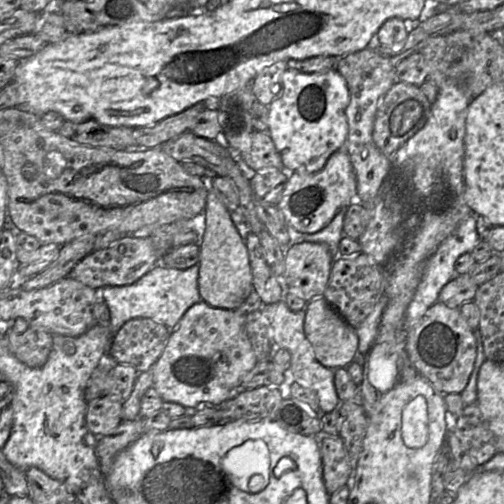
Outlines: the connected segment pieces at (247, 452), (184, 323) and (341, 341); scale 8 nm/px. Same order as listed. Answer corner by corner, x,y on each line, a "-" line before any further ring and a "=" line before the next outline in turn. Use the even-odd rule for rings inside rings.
247,440
226,453
222,467
238,489
260,492
269,483
269,449
263,440
=
203,300
192,305
183,315
183,317
178,322
177,326
171,331
170,337
167,341
167,344
159,357
158,361
153,365
153,387
157,390
159,395
162,397
165,402
175,402
183,405
189,411
195,411
202,406
218,406
223,402
227,401
238,395
242,391
242,380
247,373
249,373
258,363
256,355
254,353
252,344
248,338
245,329
245,316
235,309
223,309
215,308
208,305
=
316,298
307,303
304,332
316,359
323,366
330,369
345,368
354,360
359,343
356,328
349,325
325,298

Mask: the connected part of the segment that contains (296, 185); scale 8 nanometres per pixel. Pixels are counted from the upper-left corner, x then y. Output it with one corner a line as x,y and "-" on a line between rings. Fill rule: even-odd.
344,149
334,152
325,166
317,173
292,172
277,208
282,212
288,227
302,234
312,234
327,226
337,212
352,204
359,205
356,176
350,158

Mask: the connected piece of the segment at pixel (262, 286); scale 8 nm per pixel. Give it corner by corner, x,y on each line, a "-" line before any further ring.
249,233
244,240
252,274
253,290
264,304
272,304
284,300
286,287
281,277
273,274
268,266
258,235

